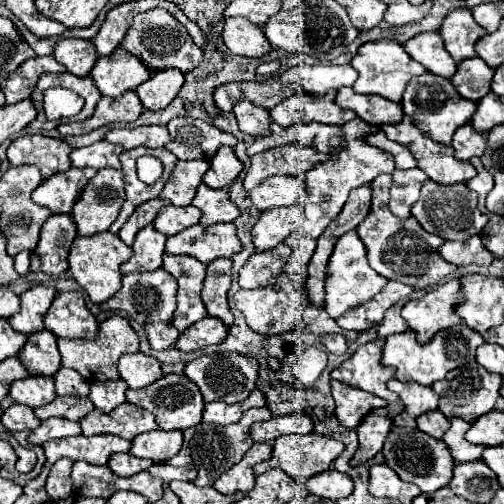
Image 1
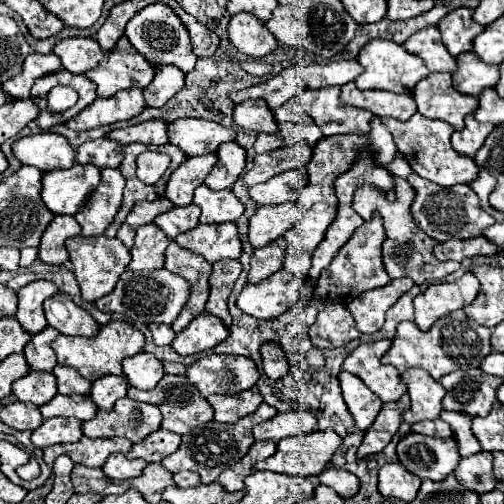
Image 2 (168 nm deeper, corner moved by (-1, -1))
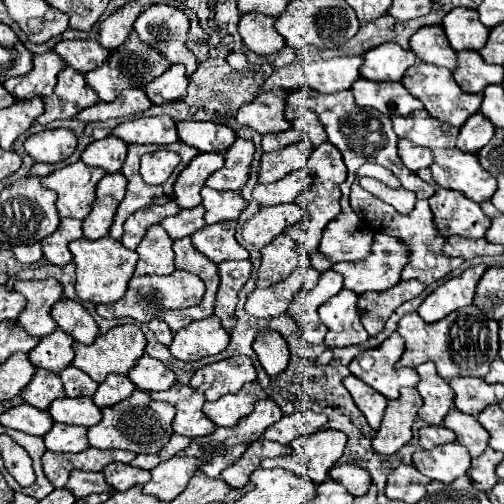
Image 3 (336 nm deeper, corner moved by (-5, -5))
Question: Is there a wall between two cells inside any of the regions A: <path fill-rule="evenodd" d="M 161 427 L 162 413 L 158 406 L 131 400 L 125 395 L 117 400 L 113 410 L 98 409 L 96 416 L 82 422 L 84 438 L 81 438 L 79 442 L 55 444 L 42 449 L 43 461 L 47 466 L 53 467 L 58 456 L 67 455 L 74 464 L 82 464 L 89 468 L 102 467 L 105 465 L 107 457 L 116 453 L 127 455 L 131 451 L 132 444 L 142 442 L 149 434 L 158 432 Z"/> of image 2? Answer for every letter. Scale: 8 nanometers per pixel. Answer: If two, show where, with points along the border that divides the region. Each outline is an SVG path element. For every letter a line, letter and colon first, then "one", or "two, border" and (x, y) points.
A: two, border (84, 437), (123, 436), (132, 443)

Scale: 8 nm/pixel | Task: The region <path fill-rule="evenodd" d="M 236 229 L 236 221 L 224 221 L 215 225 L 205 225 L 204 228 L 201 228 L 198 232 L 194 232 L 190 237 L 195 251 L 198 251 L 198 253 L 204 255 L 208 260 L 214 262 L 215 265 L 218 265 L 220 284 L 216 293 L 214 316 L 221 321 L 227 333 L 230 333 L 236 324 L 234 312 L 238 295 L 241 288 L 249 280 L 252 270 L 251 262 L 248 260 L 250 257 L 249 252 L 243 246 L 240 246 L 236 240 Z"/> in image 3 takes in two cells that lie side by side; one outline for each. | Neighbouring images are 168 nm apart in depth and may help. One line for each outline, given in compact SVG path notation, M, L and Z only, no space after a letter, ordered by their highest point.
M224 221L215 225L205 225L194 232L190 241L195 251L214 262L215 265L226 261L245 261L249 252L240 246L236 240L236 221Z
M249 260L226 261L218 265L220 284L216 293L214 316L221 321L227 333L236 324L235 309L238 295L250 278L252 265Z

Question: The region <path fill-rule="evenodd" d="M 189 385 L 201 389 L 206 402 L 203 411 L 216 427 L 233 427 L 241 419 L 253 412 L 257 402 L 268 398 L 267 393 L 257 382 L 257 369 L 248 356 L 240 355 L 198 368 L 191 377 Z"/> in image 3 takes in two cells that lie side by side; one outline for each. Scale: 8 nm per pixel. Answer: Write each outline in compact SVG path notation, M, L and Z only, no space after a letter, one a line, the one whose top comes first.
M240 355L198 368L189 385L201 389L206 401L241 391L244 384L257 381L257 369L248 356Z
M248 382L239 392L225 394L219 400L206 401L203 411L216 427L233 427L251 414L257 402L265 398L268 395L259 382Z

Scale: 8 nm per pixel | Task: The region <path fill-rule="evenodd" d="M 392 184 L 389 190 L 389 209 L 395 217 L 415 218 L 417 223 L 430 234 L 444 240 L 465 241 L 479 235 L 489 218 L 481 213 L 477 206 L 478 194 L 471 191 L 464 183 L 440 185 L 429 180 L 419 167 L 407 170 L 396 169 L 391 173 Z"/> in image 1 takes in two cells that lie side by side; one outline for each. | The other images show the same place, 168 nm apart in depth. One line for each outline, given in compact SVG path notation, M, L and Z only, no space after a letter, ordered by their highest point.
M419 167L407 170L396 169L391 173L392 184L389 190L389 209L395 217L413 218L412 206L420 198L424 183L429 181Z
M429 180L424 183L420 198L412 206L411 215L430 234L438 235L444 240L465 241L479 235L489 221L488 216L479 210L477 199L478 194L468 189L464 183L440 185Z

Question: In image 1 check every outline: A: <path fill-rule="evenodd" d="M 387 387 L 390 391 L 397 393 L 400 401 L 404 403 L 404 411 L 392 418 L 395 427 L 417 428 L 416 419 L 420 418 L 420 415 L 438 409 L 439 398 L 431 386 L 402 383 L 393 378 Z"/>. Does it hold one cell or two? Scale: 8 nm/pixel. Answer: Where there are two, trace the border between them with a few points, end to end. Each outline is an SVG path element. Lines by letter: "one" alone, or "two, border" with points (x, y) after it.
A: one

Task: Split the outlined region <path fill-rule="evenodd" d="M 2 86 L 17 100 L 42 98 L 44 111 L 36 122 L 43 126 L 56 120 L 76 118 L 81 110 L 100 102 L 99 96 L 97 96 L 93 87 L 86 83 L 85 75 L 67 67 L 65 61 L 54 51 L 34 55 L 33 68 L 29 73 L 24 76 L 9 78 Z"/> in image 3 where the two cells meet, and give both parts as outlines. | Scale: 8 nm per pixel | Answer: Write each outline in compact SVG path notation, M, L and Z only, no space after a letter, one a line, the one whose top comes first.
M54 51L34 55L29 73L9 78L2 86L17 100L45 99L53 92L59 72L66 67L65 61Z
M71 67L59 72L56 86L45 99L44 111L37 118L38 124L46 126L56 120L69 120L89 106L100 102L93 87L88 86L85 75Z

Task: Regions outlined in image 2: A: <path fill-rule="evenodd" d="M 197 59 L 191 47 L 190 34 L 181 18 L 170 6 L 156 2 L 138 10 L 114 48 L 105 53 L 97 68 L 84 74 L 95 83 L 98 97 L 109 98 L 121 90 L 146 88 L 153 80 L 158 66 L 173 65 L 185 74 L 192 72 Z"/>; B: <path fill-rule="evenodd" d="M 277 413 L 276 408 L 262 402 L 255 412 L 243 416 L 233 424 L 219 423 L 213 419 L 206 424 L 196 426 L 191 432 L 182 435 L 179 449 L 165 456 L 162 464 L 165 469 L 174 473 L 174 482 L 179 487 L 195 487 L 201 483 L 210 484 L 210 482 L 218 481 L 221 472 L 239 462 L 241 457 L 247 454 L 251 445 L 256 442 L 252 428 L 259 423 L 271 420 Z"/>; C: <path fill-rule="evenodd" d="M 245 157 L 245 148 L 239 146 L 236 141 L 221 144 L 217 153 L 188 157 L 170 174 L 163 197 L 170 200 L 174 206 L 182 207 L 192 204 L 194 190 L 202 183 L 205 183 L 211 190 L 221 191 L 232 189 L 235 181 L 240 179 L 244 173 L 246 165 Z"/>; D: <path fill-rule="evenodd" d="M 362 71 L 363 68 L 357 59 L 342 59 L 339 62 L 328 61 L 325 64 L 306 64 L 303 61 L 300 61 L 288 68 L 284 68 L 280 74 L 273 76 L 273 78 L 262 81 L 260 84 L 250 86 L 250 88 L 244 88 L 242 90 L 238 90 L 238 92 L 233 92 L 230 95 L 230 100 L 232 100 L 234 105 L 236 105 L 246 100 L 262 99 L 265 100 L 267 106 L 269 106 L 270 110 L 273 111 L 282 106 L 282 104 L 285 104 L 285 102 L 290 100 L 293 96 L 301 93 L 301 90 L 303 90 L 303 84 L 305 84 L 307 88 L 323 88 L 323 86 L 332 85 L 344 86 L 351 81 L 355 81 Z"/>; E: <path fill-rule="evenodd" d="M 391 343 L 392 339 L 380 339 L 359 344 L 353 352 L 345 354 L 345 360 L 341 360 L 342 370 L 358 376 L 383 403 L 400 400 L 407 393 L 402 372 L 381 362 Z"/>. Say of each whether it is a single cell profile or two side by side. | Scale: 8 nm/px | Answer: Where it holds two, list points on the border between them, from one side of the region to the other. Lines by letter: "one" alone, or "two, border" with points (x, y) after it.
A: two, border (123, 35), (142, 55), (156, 66)
B: two, border (174, 473), (182, 470), (191, 470), (196, 473), (201, 482)
C: two, border (216, 153), (217, 159), (204, 177), (204, 182)
D: one
E: one

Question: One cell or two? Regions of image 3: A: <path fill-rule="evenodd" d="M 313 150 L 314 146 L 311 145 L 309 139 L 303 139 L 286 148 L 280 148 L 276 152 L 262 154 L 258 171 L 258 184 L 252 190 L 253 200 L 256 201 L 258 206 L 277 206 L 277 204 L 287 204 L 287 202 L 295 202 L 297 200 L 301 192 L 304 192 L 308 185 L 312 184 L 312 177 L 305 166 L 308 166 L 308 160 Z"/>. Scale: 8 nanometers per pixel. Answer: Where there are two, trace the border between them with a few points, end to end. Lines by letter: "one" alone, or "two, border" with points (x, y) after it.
A: two, border (304, 168), (290, 171), (276, 181), (258, 183)

